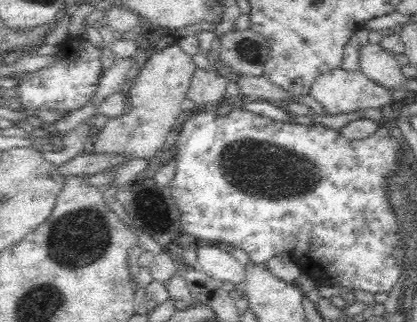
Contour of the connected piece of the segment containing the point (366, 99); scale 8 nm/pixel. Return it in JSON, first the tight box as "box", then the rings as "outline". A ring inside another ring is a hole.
{"box":[311,69,395,115],"outline":[[[333,69],[329,73],[323,73],[317,77],[317,81],[311,87],[311,97],[319,101],[319,105],[325,109],[327,115],[349,115],[355,111],[367,111],[367,109],[387,109],[393,105],[395,95],[389,93],[387,89],[379,87],[377,83],[369,81],[361,71],[347,71],[347,69]]]}

